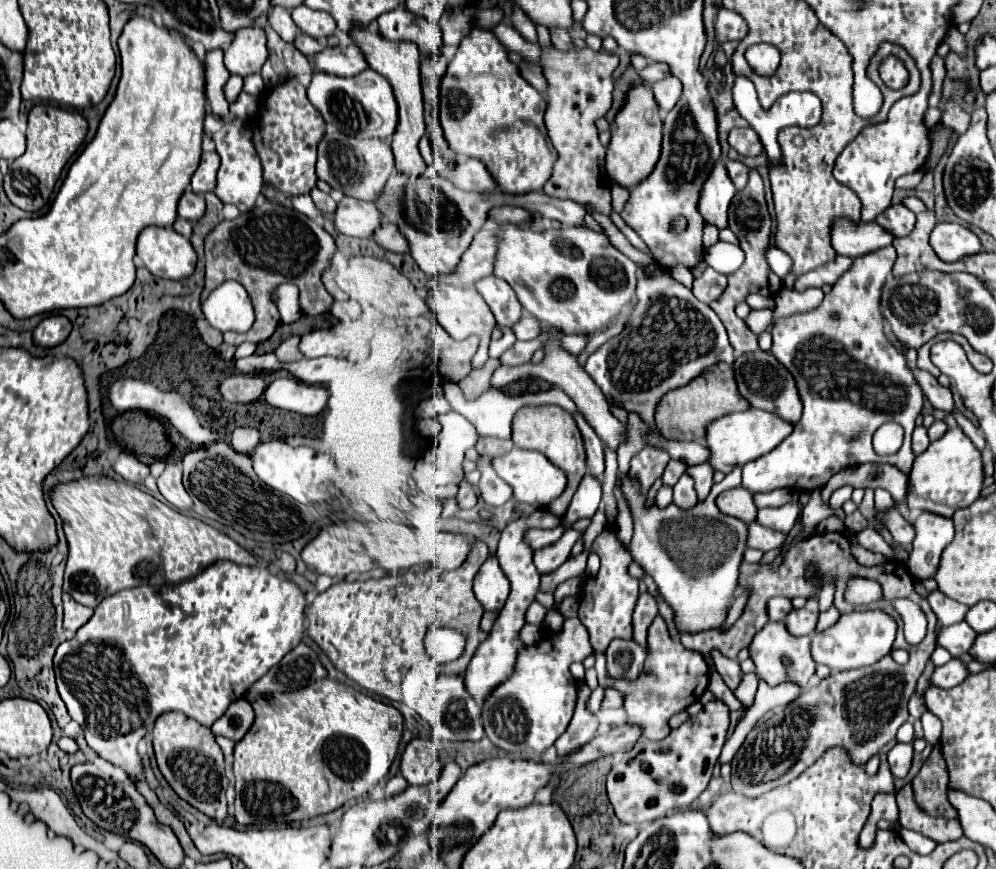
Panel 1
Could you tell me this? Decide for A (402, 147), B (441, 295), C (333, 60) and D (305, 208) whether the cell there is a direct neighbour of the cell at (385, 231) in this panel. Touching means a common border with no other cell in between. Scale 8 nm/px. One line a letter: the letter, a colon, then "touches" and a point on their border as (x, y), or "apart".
A: apart
B: apart
C: apart
D: apart

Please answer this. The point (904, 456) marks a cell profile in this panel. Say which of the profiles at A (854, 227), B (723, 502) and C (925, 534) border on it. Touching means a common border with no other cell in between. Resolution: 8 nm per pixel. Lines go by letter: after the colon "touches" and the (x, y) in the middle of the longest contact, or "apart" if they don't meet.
A: touches (871, 251)
B: touches (746, 488)
C: apart

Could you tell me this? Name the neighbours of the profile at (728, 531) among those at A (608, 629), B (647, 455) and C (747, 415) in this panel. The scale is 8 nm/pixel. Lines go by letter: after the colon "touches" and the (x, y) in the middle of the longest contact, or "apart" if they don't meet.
A: touches (630, 553)
B: touches (636, 484)
C: touches (732, 469)

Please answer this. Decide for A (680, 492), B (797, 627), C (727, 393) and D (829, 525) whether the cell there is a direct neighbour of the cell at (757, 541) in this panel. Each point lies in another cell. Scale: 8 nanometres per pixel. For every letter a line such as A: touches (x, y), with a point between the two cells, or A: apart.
A: apart
B: apart
C: apart
D: apart

